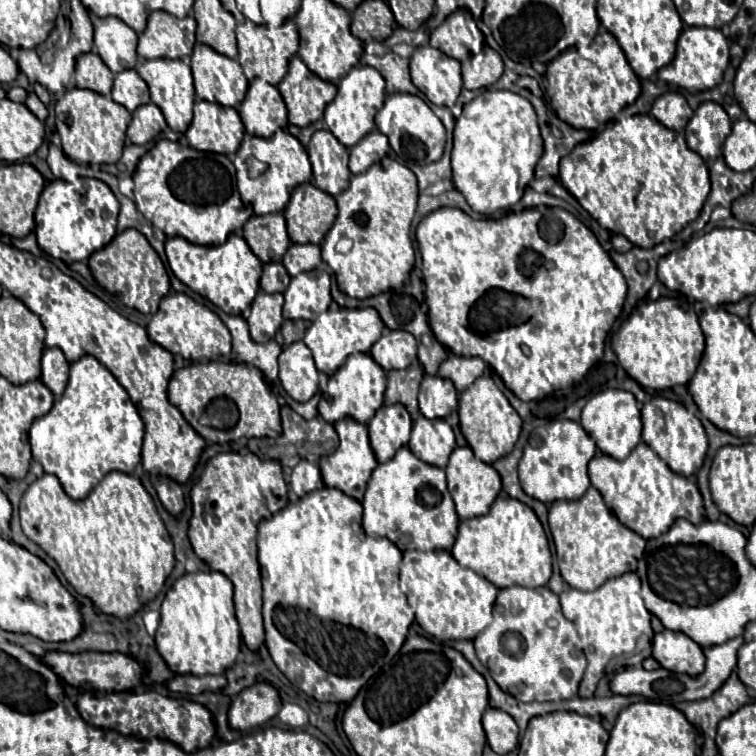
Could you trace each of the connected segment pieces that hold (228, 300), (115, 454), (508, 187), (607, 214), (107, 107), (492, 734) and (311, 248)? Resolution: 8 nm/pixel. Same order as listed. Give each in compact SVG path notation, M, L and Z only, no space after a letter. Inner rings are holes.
M230 235L228 241L218 247L192 245L182 237L170 237L166 241L166 257L176 279L180 279L194 293L202 295L204 299L208 299L228 315L246 313L252 299L258 293L262 263L250 251L248 243L238 235Z
M92 355L70 365L70 381L52 411L30 427L30 447L44 473L56 475L74 501L88 497L92 487L110 471L132 473L140 463L144 423L126 389Z
M484 91L476 99L466 103L462 115L456 119L452 147L452 183L476 213L489 216L498 209L506 209L520 201L524 189L534 179L534 167L540 155L542 139L530 101L512 91Z
M634 115L634 117L626 117L626 119L620 119L617 123L614 123L611 127L604 129L598 137L586 141L586 143L580 143L572 149L572 153L568 153L564 159L560 159L560 179L562 179L562 185L576 197L576 201L608 231L612 233L620 233L624 235L632 245L636 247L654 247L658 243L662 243L664 239L676 235L678 231L682 231L682 227L690 221L694 221L698 215L700 215L700 209L710 193L710 179L708 179L708 167L704 165L702 157L696 155L688 145L686 145L686 139L682 133L676 133L668 127L664 127L662 123L658 123L656 119L652 119L652 115Z
M72 89L56 103L56 133L62 139L62 151L78 163L116 163L124 149L128 123L126 107L88 89Z
M488 707L482 715L482 727L488 735L488 745L498 755L506 755L518 747L518 727L508 713Z
M292 243L282 259L282 265L286 267L286 271L290 273L290 277L304 273L304 271L312 271L316 267L322 265L320 259L320 247L318 245L296 245Z

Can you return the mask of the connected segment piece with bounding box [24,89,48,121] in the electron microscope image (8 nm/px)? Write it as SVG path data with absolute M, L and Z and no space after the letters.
M30 89L28 91L28 97L26 97L26 103L24 103L40 121L44 121L46 117L48 117L48 111L46 111L46 107L44 107L44 103L36 97L36 93Z

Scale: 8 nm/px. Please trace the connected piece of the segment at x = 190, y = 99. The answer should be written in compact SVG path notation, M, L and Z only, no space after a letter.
M152 59L152 61L144 61L140 65L140 77L146 81L146 85L150 89L152 103L156 103L164 111L164 117L168 119L168 127L176 133L184 133L188 129L188 123L192 121L192 105L196 101L190 65L180 59L176 59L176 61Z

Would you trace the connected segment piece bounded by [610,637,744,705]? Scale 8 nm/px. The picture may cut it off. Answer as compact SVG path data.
M742 637L730 639L724 645L716 645L716 647L708 647L704 649L706 655L706 669L702 675L698 677L688 677L688 675L680 675L680 673L672 673L666 669L656 669L656 671L646 671L642 667L632 667L626 669L622 673L616 673L610 681L610 691L614 695L642 695L652 703L680 703L680 701L696 701L696 699L706 699L708 695L712 695L722 683L724 679L728 679L728 675L732 673L732 669L736 667L736 651L738 647L744 643Z

